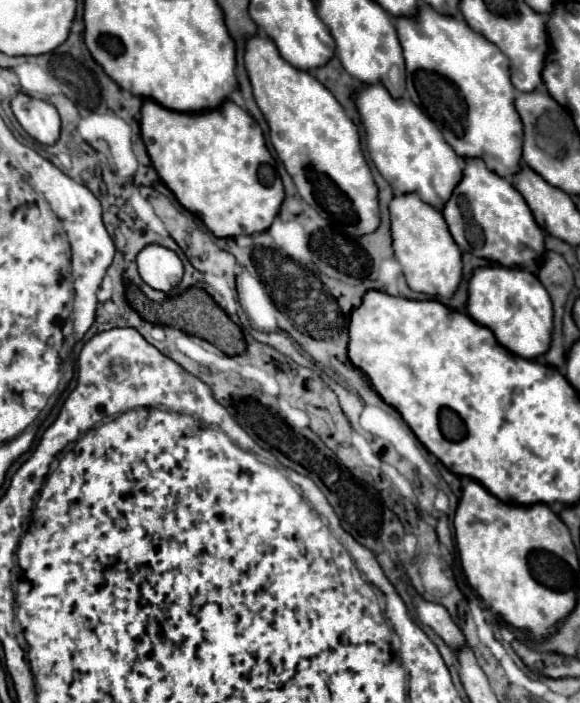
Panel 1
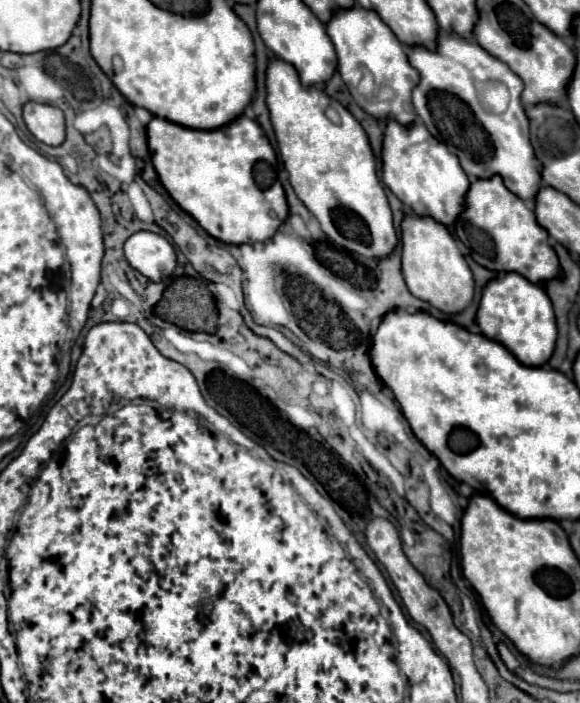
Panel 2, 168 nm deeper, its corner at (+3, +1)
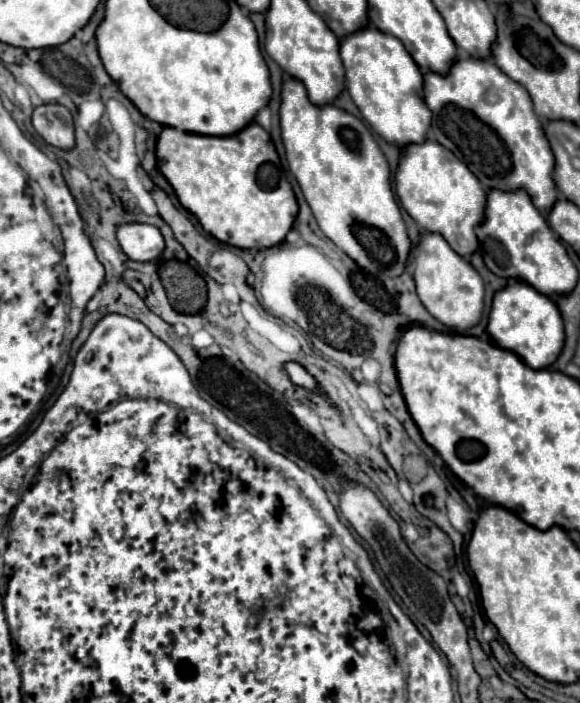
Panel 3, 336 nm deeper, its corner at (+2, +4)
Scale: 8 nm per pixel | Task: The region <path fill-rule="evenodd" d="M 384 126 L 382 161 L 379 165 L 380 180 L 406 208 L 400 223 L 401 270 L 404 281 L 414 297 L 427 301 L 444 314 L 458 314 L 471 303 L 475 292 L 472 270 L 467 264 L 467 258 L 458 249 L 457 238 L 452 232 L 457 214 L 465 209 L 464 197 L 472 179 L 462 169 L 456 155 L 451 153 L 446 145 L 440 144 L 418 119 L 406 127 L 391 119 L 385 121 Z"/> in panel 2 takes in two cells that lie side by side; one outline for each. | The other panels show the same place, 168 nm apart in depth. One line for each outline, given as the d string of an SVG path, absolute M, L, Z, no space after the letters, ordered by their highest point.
M391 119L385 121L384 126L382 161L379 165L380 180L384 187L390 189L398 197L406 211L412 212L414 215L429 215L452 231L457 214L465 209L464 197L472 181L471 177L462 169L456 155L451 153L446 145L440 144L440 141L437 141L436 137L433 137L432 133L425 128L424 123L419 122L418 119L406 127Z
M406 211L402 222L402 264L404 281L414 297L427 301L444 314L462 312L474 297L474 279L467 258L458 249L453 232L429 215L414 215Z

